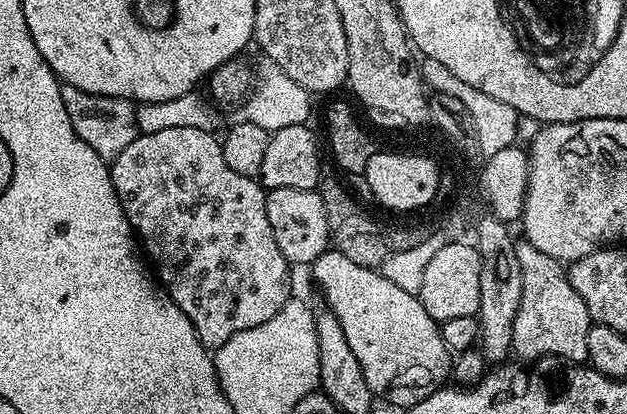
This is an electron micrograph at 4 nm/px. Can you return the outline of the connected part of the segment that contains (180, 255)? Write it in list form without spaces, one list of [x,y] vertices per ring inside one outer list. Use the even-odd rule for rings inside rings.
[[[168,128],[150,134],[138,133],[137,138],[132,140],[131,144],[128,144],[127,148],[124,148],[123,152],[120,152],[119,156],[111,162],[111,177],[115,192],[119,196],[119,204],[127,216],[129,227],[133,229],[140,249],[144,251],[147,258],[149,253],[148,261],[151,266],[153,261],[152,269],[165,293],[189,317],[206,350],[215,352],[223,344],[227,344],[227,340],[235,336],[235,332],[243,332],[247,328],[267,324],[267,320],[271,320],[271,316],[275,316],[275,312],[279,312],[279,308],[283,308],[283,304],[289,302],[291,263],[285,259],[283,252],[279,252],[279,244],[275,244],[275,235],[272,234],[271,223],[267,220],[267,204],[265,203],[267,191],[257,178],[248,178],[230,168],[223,157],[221,138],[216,133],[203,131],[201,128]]]

